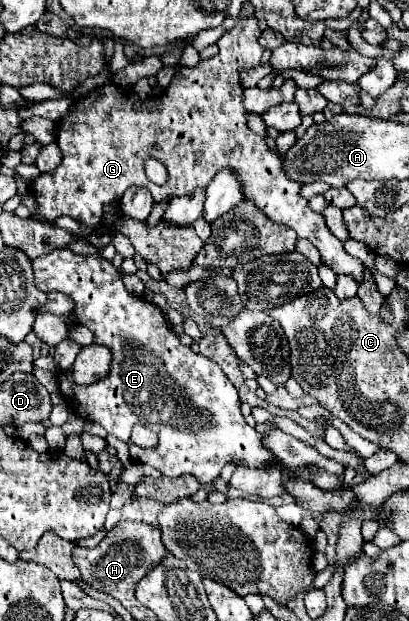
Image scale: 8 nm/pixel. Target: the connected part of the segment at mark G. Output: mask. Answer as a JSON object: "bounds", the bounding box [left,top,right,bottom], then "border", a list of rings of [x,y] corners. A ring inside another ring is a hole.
{"bounds":[31,18,365,284],"border":[[[251,18],[239,20],[235,28],[231,28],[219,38],[217,56],[201,60],[195,68],[177,70],[169,88],[159,96],[141,100],[135,92],[129,94],[127,90],[121,90],[115,84],[105,84],[93,90],[91,94],[87,94],[85,98],[73,100],[67,116],[61,118],[57,126],[57,146],[63,152],[63,164],[55,168],[53,172],[39,174],[31,182],[31,192],[37,204],[37,208],[31,212],[31,218],[45,222],[45,224],[53,224],[55,218],[59,218],[61,214],[67,214],[73,220],[83,222],[95,232],[99,232],[103,226],[103,214],[105,214],[103,206],[119,202],[123,192],[133,184],[145,186],[151,192],[155,202],[163,202],[167,198],[187,196],[197,188],[203,190],[221,168],[231,168],[241,178],[243,196],[247,200],[253,200],[255,206],[269,220],[293,228],[299,238],[305,238],[311,244],[315,244],[315,248],[321,254],[321,260],[327,266],[331,266],[337,274],[351,274],[359,284],[363,284],[363,278],[365,278],[363,264],[345,252],[343,242],[335,238],[331,230],[327,230],[325,218],[313,212],[307,200],[299,196],[299,184],[291,182],[283,174],[281,158],[269,152],[265,140],[247,126],[247,110],[243,106],[243,86],[239,82],[239,72],[245,68],[245,64],[259,66],[261,54],[263,54],[263,48],[257,42],[259,36],[261,36],[261,30],[257,28],[257,22],[251,22]],[[147,158],[157,158],[169,170],[169,180],[163,186],[153,184],[147,178],[145,168],[143,168],[143,162]]]}

